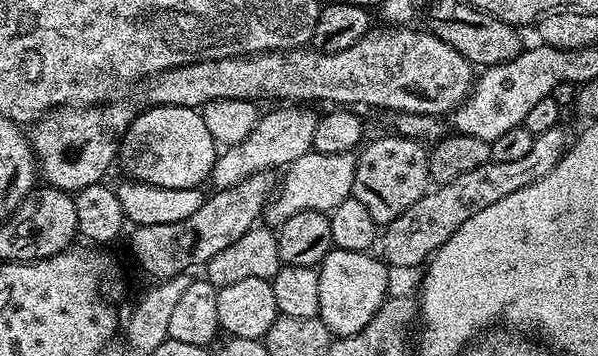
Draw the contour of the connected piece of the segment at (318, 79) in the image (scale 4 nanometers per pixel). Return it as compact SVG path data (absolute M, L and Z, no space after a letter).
M382 28L386 30L371 29L360 40L356 40L356 44L352 44L352 48L344 48L344 52L332 52L325 54L313 48L299 48L297 50L267 50L264 54L246 54L243 58L221 58L220 60L204 60L196 64L188 64L180 68L172 68L166 70L162 74L156 74L152 78L145 79L146 86L146 103L147 107L152 106L189 106L191 108L201 108L207 106L212 100L228 100L229 98L248 98L251 100L259 100L258 98L279 98L278 102L282 104L314 104L310 102L332 102L328 104L337 104L342 108L359 108L358 106L375 106L378 110L386 110L385 112L416 112L417 114L436 114L439 116L449 115L455 111L462 102L466 101L471 92L471 87L475 83L476 70L475 67L464 56L460 56L460 52L456 52L456 48L452 48L452 44L444 44L444 40L440 40L436 35L429 32L421 34L418 30L410 30L414 28Z

